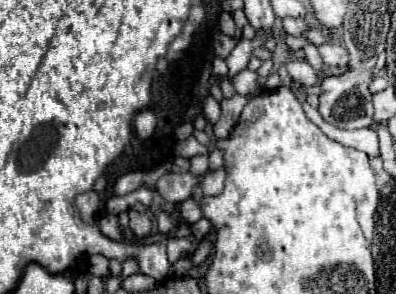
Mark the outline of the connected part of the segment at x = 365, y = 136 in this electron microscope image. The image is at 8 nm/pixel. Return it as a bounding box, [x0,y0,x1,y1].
[302,102,378,158]

